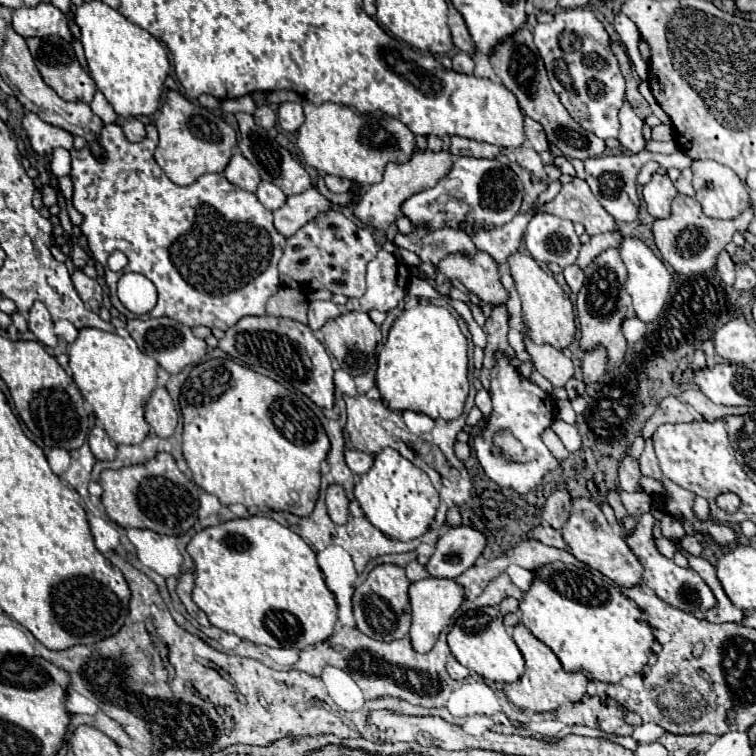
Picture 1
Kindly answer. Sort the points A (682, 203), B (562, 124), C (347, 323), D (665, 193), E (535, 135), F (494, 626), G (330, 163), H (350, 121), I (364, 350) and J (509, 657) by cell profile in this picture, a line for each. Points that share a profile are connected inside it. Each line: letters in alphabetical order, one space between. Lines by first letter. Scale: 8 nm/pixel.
A
B
C I
D
E
F J
G H

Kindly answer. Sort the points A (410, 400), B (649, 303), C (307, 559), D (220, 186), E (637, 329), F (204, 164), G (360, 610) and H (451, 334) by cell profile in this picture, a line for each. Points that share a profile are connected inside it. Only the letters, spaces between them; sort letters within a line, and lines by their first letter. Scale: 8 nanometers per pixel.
A H
B
C
D
E
F
G

